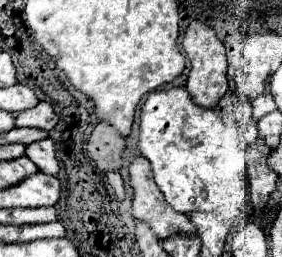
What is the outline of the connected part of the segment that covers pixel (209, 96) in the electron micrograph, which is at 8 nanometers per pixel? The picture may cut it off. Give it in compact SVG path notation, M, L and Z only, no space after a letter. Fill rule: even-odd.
M192 20L184 34L182 46L184 46L184 52L190 58L190 66L192 66L192 70L188 74L188 82L186 82L190 96L194 98L196 104L214 108L228 90L228 80L226 80L228 62L226 62L226 48L224 48L222 40L218 38L218 34L212 26L208 26L206 22L200 22L200 20Z

